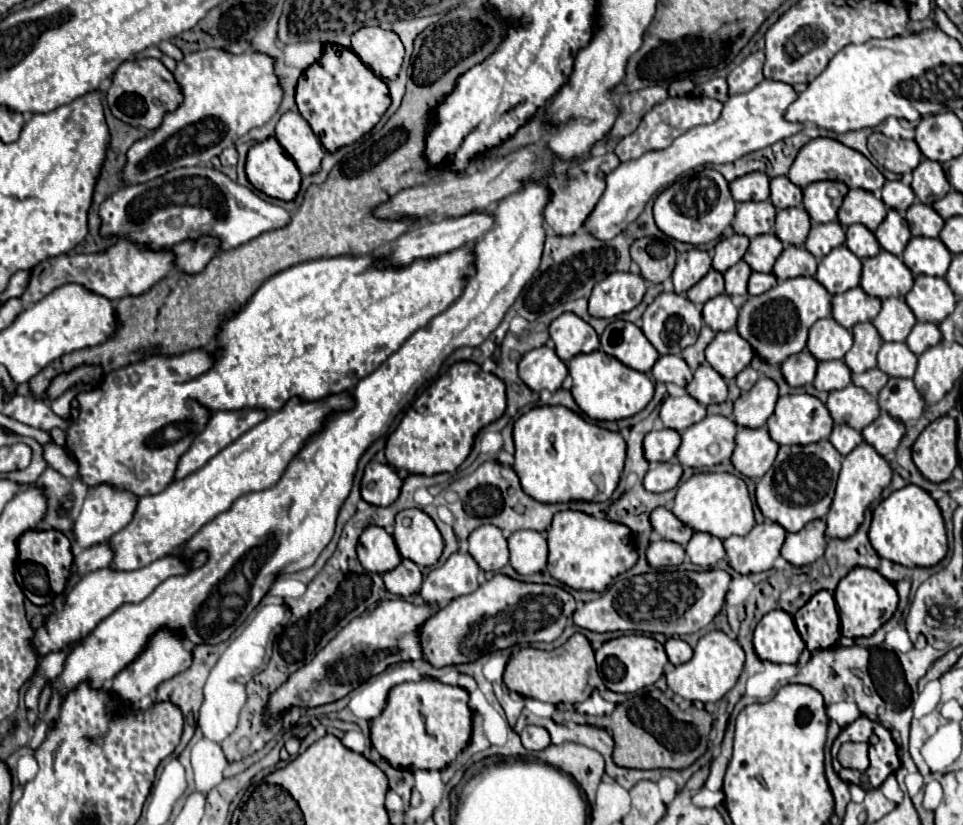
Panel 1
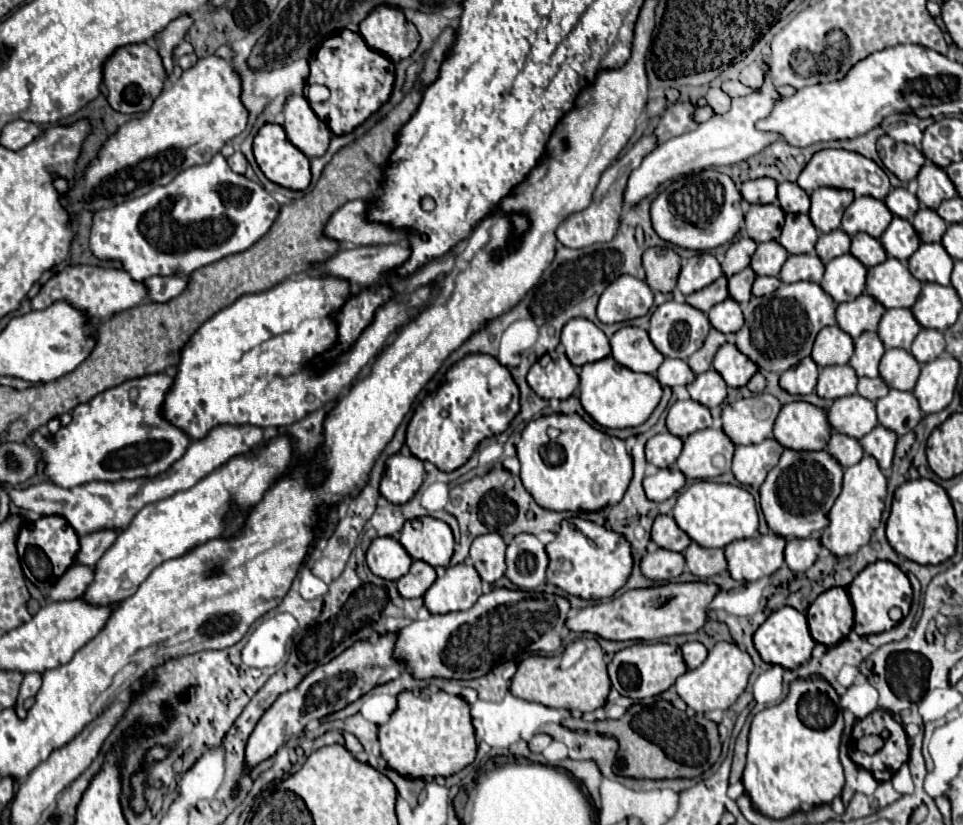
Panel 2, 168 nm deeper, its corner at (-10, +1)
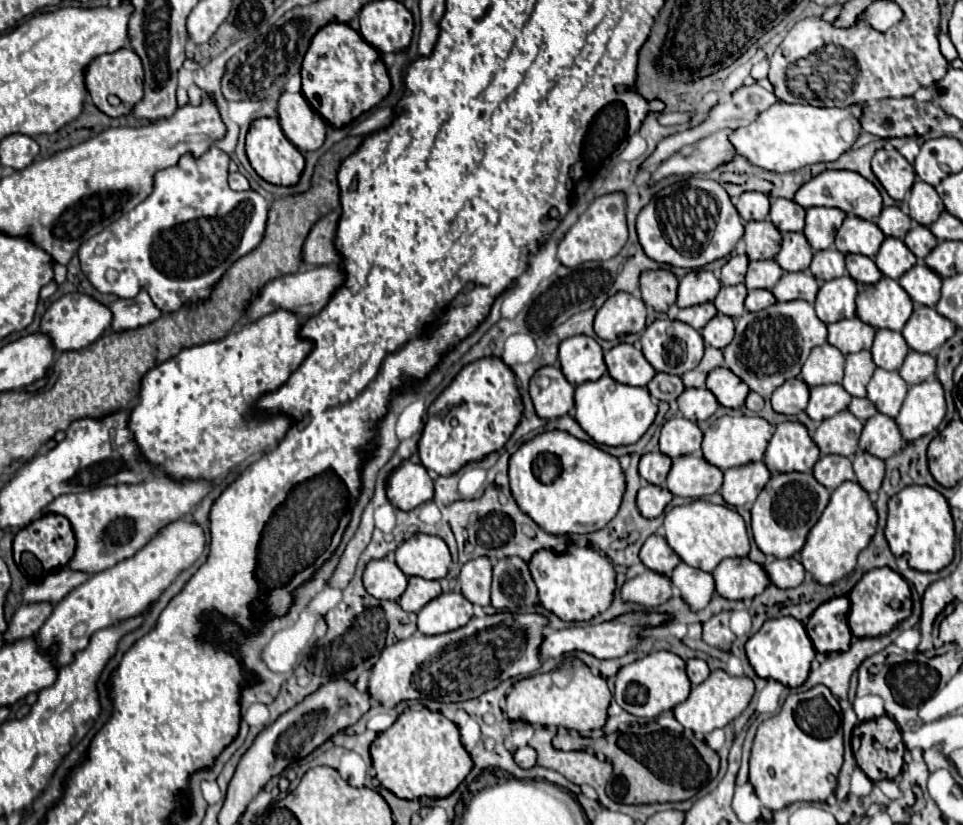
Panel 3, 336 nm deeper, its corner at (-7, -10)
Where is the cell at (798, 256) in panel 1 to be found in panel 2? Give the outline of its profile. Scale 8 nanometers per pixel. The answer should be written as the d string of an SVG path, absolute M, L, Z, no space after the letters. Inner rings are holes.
M802 253L802 255L790 255L780 271L780 279L784 283L796 283L796 281L814 281L820 283L824 275L824 263L818 255Z

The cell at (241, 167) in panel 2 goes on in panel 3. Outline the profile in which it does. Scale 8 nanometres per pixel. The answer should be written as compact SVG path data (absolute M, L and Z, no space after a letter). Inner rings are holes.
M241 172L229 174L229 186L231 186L233 190L237 190L237 192L241 192L241 190L249 190L249 182L247 182L247 178L245 178Z

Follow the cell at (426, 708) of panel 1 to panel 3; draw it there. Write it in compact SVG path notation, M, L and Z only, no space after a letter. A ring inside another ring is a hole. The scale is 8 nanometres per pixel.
M427 708L403 712L389 730L381 732L371 744L371 760L381 786L405 800L421 796L447 798L473 768L471 756L459 740L457 726L443 714Z

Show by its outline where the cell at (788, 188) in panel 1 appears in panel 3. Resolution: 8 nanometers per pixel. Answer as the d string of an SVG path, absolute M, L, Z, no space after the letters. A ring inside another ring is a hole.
M779 198L771 204L771 222L779 232L803 232L805 210L787 198Z

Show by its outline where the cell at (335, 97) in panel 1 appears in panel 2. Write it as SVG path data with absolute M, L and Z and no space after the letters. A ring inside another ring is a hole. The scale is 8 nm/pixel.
M342 31L326 39L318 53L310 59L310 77L306 87L312 83L322 83L330 89L328 101L310 105L314 113L328 123L334 135L348 135L384 103L388 103L394 87L394 63L372 51L358 33Z

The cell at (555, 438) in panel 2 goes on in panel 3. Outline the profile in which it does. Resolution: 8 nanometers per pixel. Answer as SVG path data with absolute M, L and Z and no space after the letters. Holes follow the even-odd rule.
M543 432L509 458L509 486L517 506L547 534L591 534L619 510L625 476L619 460L567 432Z

